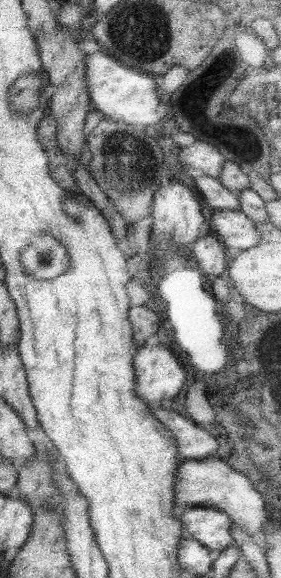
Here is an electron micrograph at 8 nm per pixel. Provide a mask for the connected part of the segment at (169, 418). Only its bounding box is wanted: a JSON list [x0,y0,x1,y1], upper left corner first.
[150,406,217,462]

